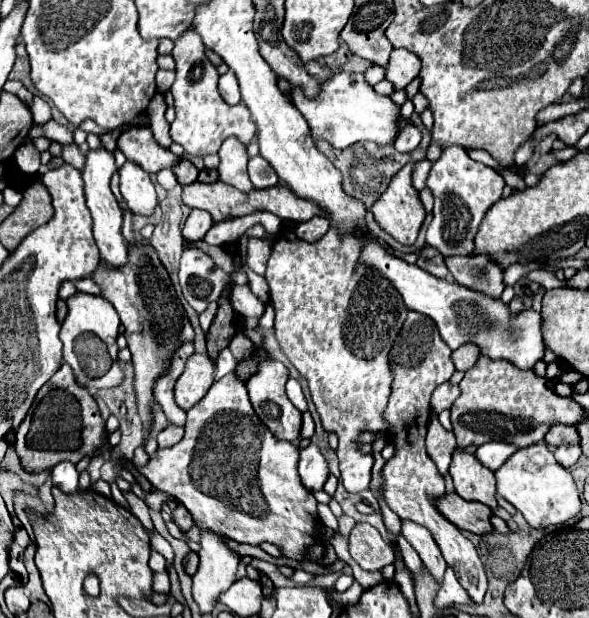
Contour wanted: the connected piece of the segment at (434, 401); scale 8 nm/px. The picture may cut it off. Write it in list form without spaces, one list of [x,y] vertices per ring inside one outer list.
[[[441,383],[435,391],[433,391],[433,395],[431,395],[431,409],[435,411],[435,413],[441,413],[443,409],[449,409],[451,407],[451,403],[459,397],[459,385],[453,385],[453,383]]]

